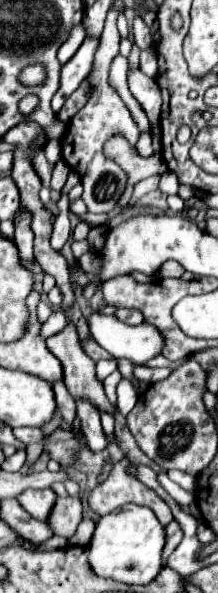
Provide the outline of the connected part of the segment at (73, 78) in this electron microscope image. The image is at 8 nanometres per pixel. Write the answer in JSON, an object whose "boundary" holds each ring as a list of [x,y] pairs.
{"boundary":[[[85,39],[83,45],[79,47],[79,51],[61,67],[59,91],[53,95],[53,103],[51,103],[53,111],[59,111],[63,107],[63,103],[67,101],[67,97],[73,91],[77,91],[79,85],[83,83],[83,79],[89,75],[97,43],[99,43],[99,39]]]}

